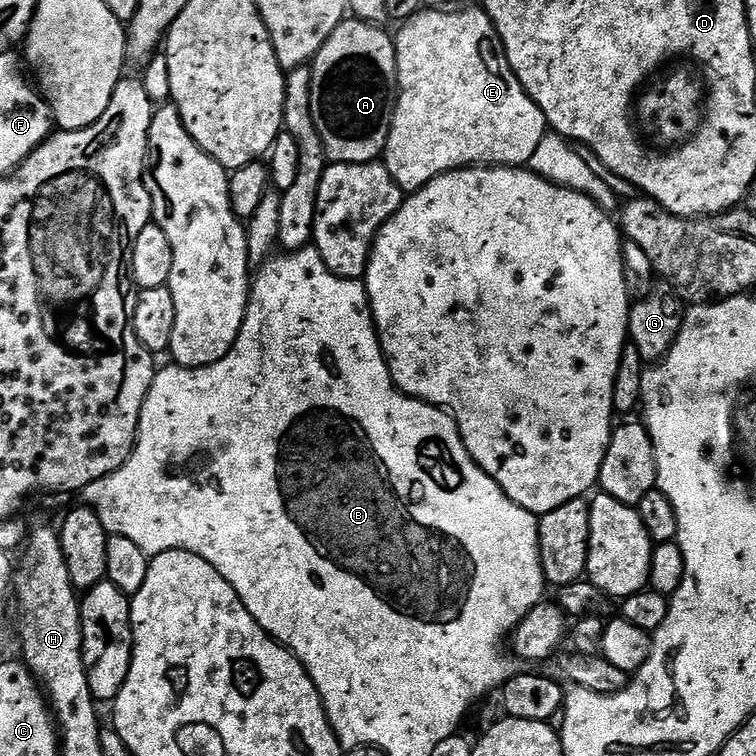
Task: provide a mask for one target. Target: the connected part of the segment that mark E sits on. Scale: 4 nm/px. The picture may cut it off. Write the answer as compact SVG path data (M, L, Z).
M483 7L464 8L461 12L428 12L421 10L414 13L410 19L399 25L400 33L395 33L396 42L396 109L392 112L392 125L388 141L384 147L382 162L386 170L390 170L390 178L394 178L397 186L405 194L417 192L422 186L426 186L434 178L438 178L447 172L453 172L459 168L479 168L481 166L495 166L497 168L519 168L527 165L530 158L534 158L534 150L538 150L538 142L542 142L544 136L549 135L548 120L538 110L538 106L526 94L524 87L518 82L514 70L504 53L504 44L500 41L500 35L492 24L492 19Z

